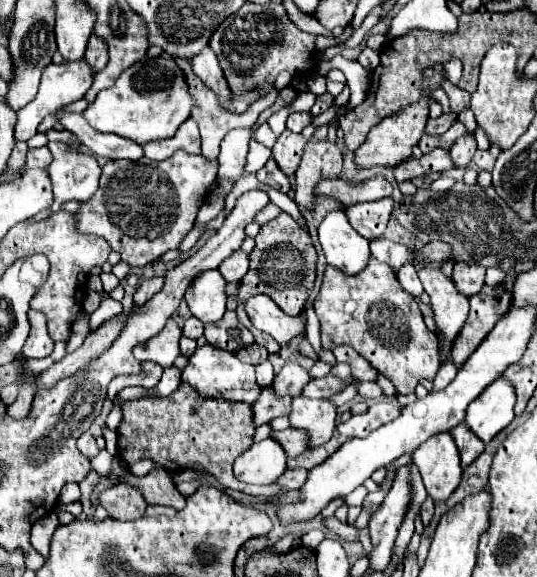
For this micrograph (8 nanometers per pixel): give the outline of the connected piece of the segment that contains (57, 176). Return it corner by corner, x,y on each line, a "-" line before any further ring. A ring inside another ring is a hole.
49,142
47,148
53,154
49,176
53,182
55,202
51,206
51,212
57,212
63,202
85,202
87,198
91,198
91,194
95,194
99,186
101,176
101,166
97,164
97,160
81,150
69,150
69,146
63,142

